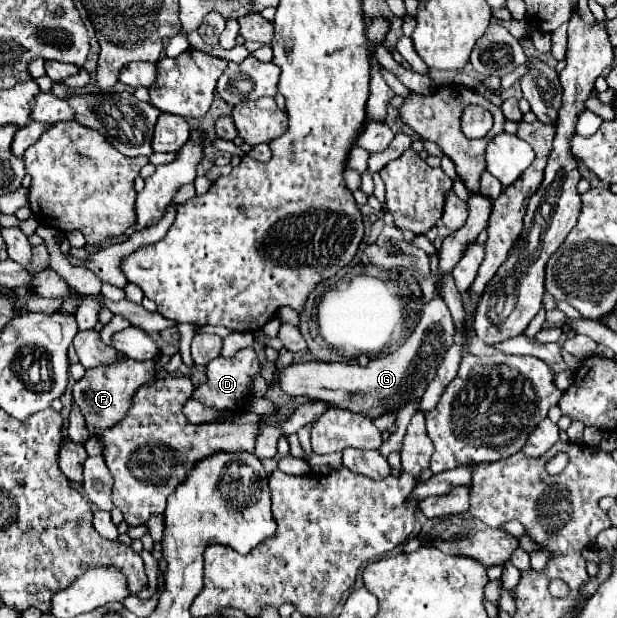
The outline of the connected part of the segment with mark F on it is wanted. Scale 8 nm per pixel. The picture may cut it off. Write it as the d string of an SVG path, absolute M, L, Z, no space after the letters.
M118 359L114 365L108 367L96 367L86 371L86 375L74 383L72 395L74 403L80 407L80 413L86 419L86 429L90 437L98 437L98 431L104 431L106 427L114 427L120 419L126 417L126 411L130 409L130 399L134 397L134 391L142 387L142 383L154 383L158 379L158 373L154 371L152 361L134 361L134 359Z

